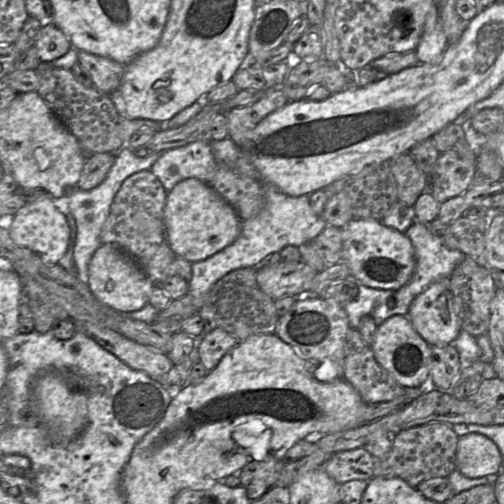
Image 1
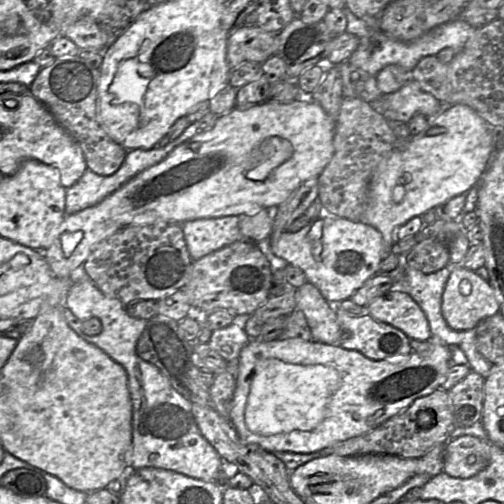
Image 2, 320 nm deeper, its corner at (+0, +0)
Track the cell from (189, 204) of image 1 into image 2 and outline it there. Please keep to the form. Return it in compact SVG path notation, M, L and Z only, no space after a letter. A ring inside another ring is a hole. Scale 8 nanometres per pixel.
M321 215L297 232L286 231L276 242L266 242L269 254L298 266L307 282L314 284L329 301L350 299L367 280L378 274L379 266L389 250L382 235L373 226L347 218Z

